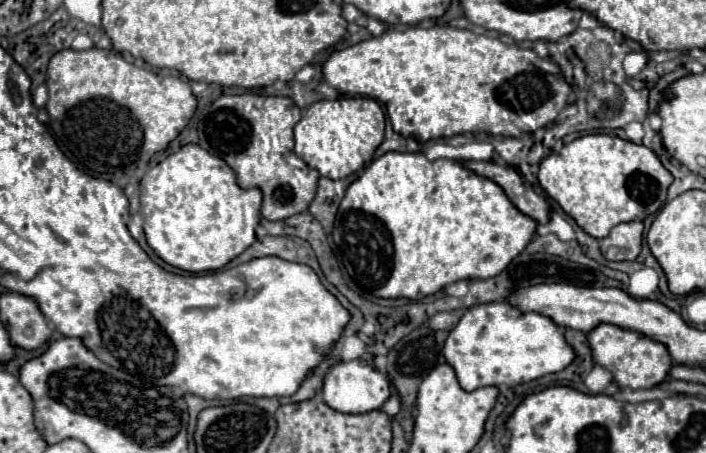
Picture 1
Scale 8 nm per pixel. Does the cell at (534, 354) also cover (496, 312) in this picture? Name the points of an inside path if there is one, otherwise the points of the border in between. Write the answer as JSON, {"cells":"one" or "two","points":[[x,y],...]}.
{"cells":"one","points":[[529,356]]}

